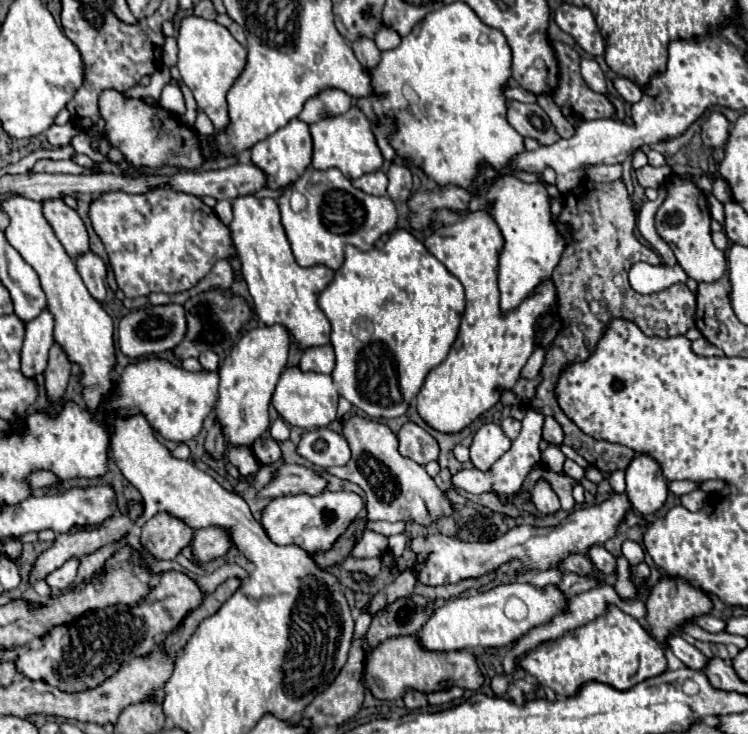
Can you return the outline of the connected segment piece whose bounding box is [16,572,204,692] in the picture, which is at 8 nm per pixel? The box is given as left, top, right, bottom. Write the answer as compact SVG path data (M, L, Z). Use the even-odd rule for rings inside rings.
M164 572L152 592L134 606L114 604L92 610L72 624L54 628L40 648L22 648L16 668L30 680L44 680L64 692L82 692L102 684L122 662L144 656L160 648L166 636L182 622L182 618L198 608L204 600L198 584L184 572ZM80 624L80 626L74 626Z

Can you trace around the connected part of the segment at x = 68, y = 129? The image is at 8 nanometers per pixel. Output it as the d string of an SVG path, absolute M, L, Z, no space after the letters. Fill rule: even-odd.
M72 122L64 124L64 126L58 126L58 124L52 124L48 130L46 130L46 138L52 146L66 146L70 144L70 140L80 134L80 128L74 126Z

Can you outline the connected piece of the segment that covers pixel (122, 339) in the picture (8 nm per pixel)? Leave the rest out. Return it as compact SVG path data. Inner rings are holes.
M164 304L164 306L144 306L140 310L134 310L126 314L120 320L118 326L118 344L122 354L130 358L144 358L144 356L156 356L160 352L176 348L186 332L186 316L184 308L180 304Z

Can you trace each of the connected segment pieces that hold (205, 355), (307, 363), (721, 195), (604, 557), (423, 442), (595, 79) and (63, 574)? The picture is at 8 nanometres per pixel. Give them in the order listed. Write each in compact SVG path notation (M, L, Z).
M202 352L198 356L198 360L200 360L204 370L218 370L218 356L216 356L216 352Z
M326 344L326 346L306 348L302 354L302 360L300 360L300 368L320 372L320 374L332 374L332 368L334 368L332 346Z
M716 178L716 180L714 180L714 190L712 190L712 194L714 194L716 200L720 200L722 204L726 204L728 200L732 200L732 192L730 192L728 184L726 184L722 178Z
M592 546L592 548L586 552L586 556L590 558L590 562L594 564L596 570L600 570L600 572L604 572L604 574L614 574L614 566L616 566L614 556L612 556L604 546Z
M406 422L400 428L398 440L400 440L400 452L402 452L402 456L412 458L420 466L436 460L438 454L440 454L438 442L424 428L420 428L414 422Z
M582 60L580 68L582 68L582 76L584 76L588 88L592 88L594 92L606 94L606 78L604 78L598 62L596 60Z
M70 558L70 560L66 560L58 570L54 570L54 572L50 572L48 576L46 576L46 582L48 582L48 586L52 588L52 590L56 590L56 592L62 592L62 590L68 590L70 586L72 586L72 582L74 582L74 578L76 578L76 570L78 570L78 560L76 558Z

